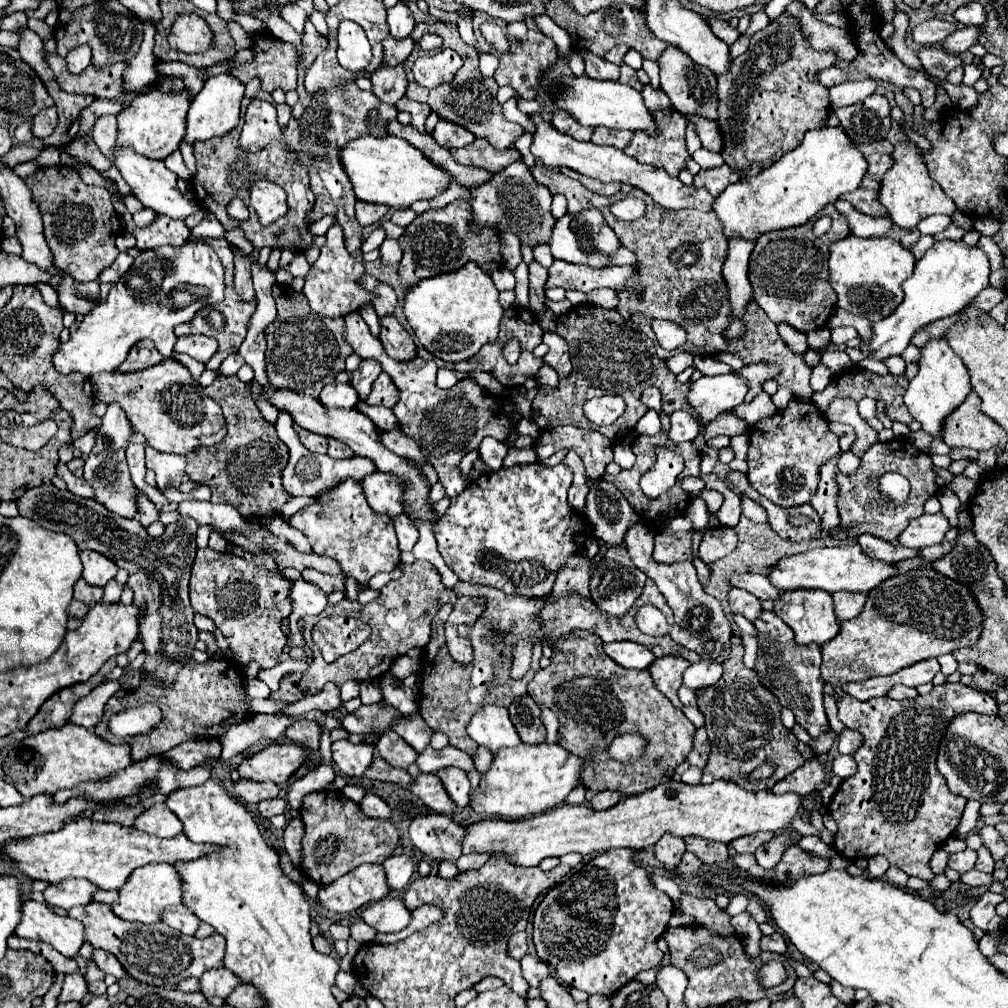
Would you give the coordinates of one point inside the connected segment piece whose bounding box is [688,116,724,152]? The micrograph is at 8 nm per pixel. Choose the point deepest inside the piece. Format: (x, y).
(712, 138)

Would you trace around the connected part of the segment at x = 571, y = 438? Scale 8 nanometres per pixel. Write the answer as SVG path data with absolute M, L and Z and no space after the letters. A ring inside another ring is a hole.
M554 426L544 430L540 444L534 448L538 460L546 460L560 448L574 450L582 458L590 480L602 478L606 464L612 462L612 442L596 430L582 430L576 426Z

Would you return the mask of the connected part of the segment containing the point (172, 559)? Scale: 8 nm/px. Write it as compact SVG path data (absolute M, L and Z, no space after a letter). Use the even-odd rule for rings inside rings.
M54 484L38 486L38 488L24 492L22 498L18 498L18 510L22 516L28 516L30 520L38 522L42 528L68 534L80 550L100 552L100 554L108 556L110 560L114 560L118 568L128 570L126 586L130 586L134 592L134 606L138 606L144 612L140 616L140 638L142 638L144 654L146 654L144 672L152 674L160 686L170 688L174 684L176 676L180 674L180 668L184 668L184 664L188 664L188 660L192 658L192 654L196 650L194 646L198 642L198 628L192 622L194 610L190 606L190 596L188 596L190 568L192 568L192 560L194 560L196 550L198 550L198 546L196 546L196 528L198 528L196 520L184 516L182 520L166 526L166 530L160 538L152 538L138 520L128 520L128 518L116 516L116 514L108 512L94 498L76 496L70 490L56 488Z

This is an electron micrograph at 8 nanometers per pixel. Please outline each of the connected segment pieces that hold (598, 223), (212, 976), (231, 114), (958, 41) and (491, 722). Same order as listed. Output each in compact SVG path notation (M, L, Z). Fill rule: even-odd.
M586 208L578 214L564 214L552 232L552 256L558 260L566 260L572 264L586 264L592 268L604 268L610 264L610 258L618 252L622 242L614 234L612 228L608 228L604 214L598 208Z
M212 968L200 978L202 994L206 998L212 998L212 996L226 998L232 992L232 988L236 988L236 984L240 984L240 982L242 980L238 976L234 976L232 972L228 972L228 968Z
M218 74L206 80L202 92L194 98L188 112L188 128L184 142L194 144L194 140L208 140L214 136L224 136L230 132L240 120L240 104L244 98L244 84L232 74Z
M967 26L956 30L954 34L950 35L950 38L944 42L944 48L948 52L954 52L954 54L962 54L964 50L969 50L970 46L978 44L982 36L982 28L978 26Z
M482 706L468 724L468 734L474 742L496 754L500 748L522 744L506 708Z

